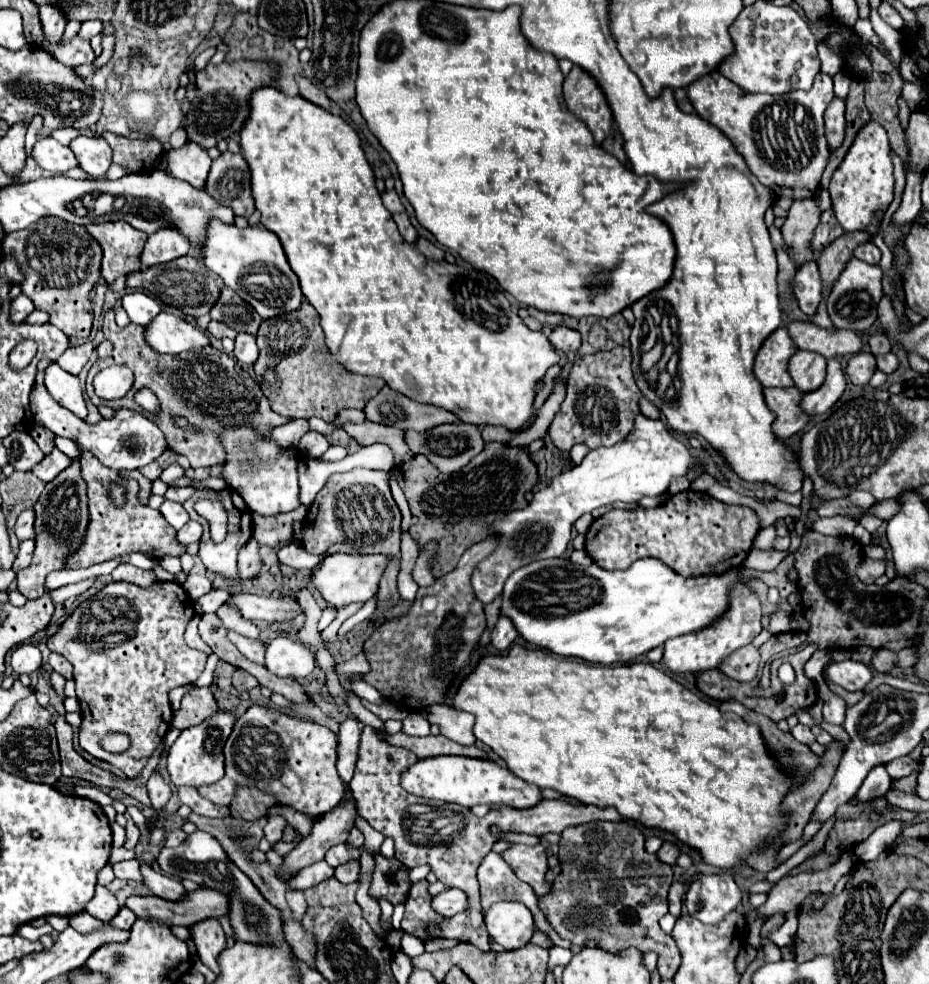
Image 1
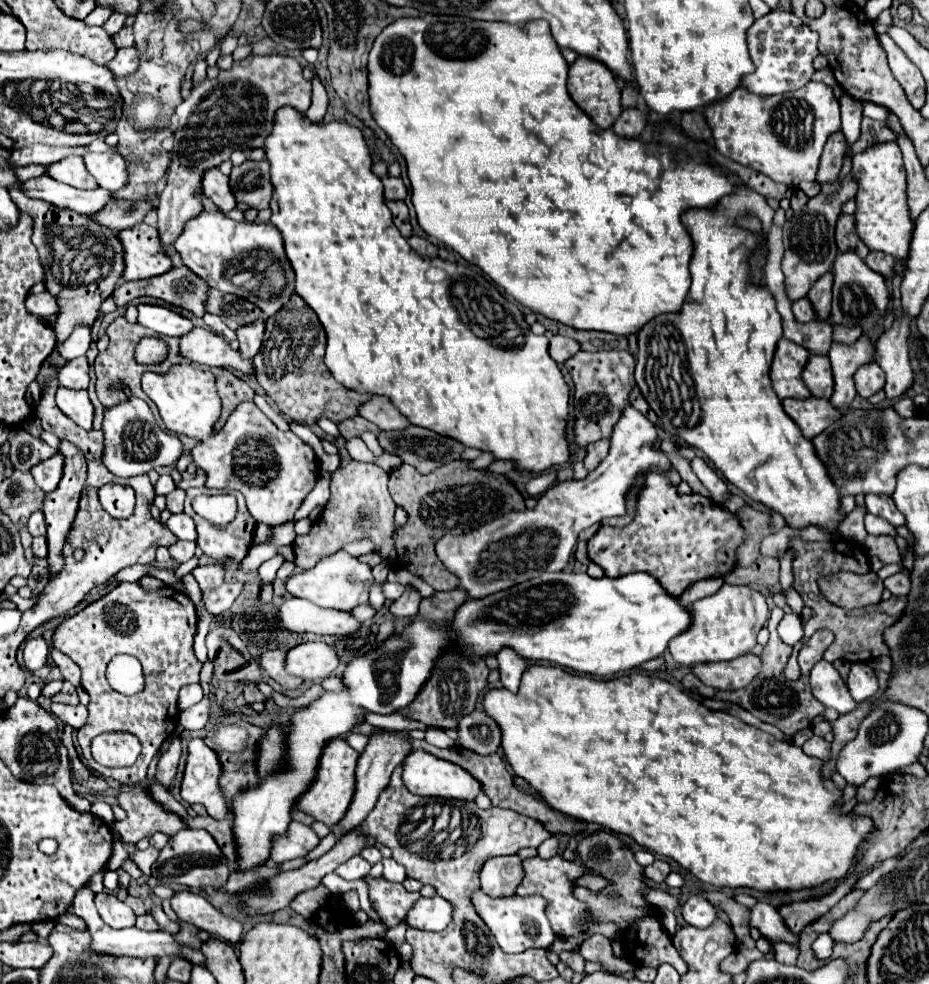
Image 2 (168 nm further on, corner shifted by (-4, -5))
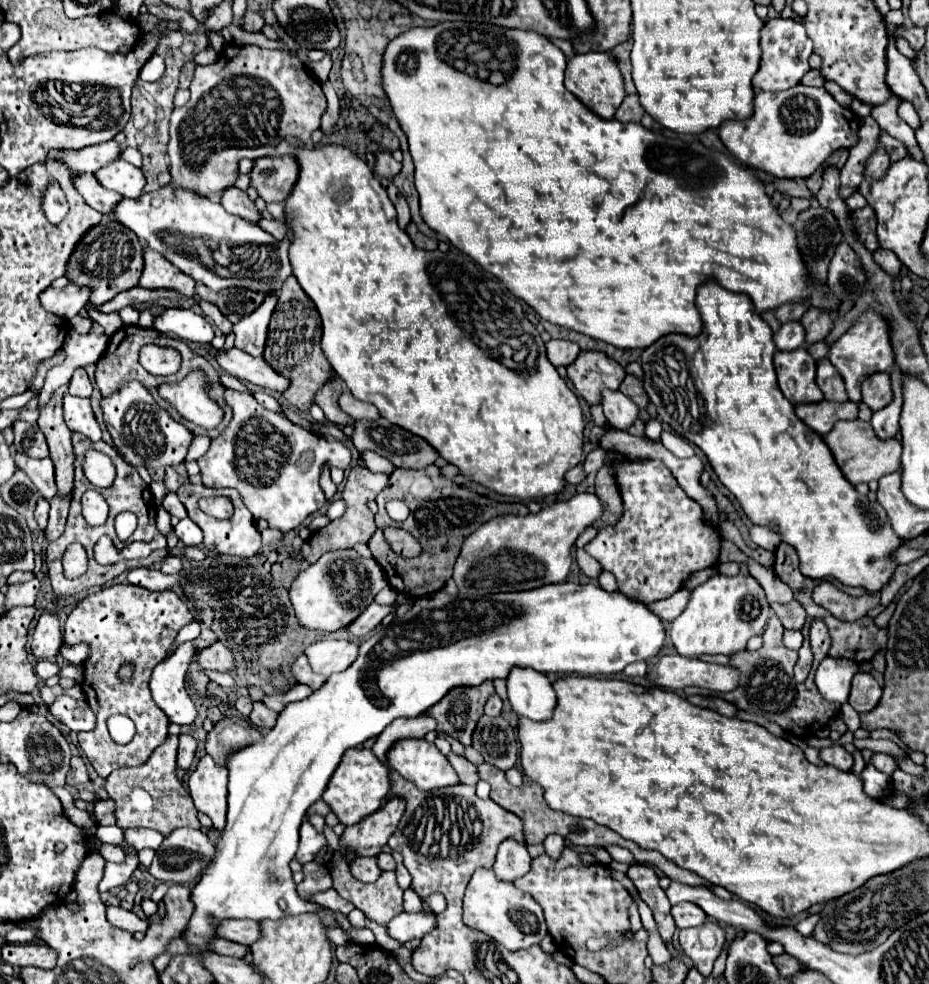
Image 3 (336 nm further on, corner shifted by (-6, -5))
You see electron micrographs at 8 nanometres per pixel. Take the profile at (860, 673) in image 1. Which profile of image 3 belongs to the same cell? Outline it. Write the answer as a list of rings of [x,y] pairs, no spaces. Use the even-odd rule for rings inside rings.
[[[858,672],[852,680],[852,692],[848,704],[856,712],[868,712],[878,704],[880,696],[882,696],[882,688],[876,682],[876,678],[868,672]]]

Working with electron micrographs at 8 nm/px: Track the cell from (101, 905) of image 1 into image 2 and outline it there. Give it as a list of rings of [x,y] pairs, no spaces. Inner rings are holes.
[[[106,892],[96,894],[96,908],[100,918],[110,928],[130,928],[136,924],[136,914],[132,912],[132,908],[128,908],[116,896],[110,896]]]

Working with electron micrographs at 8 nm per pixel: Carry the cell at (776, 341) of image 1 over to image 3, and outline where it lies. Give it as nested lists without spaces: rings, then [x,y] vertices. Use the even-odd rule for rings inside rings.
[[[796,348],[794,352],[776,352],[774,356],[778,386],[786,400],[792,404],[820,402],[824,394],[814,382],[816,362],[806,348]]]

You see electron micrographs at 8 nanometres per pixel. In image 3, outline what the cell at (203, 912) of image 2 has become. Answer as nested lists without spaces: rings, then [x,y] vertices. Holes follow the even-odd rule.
[[[222,920],[222,924],[216,926],[216,934],[226,938],[226,940],[232,940],[232,942],[238,942],[238,944],[244,944],[244,946],[250,946],[252,940],[256,940],[260,936],[260,924],[256,920]]]

